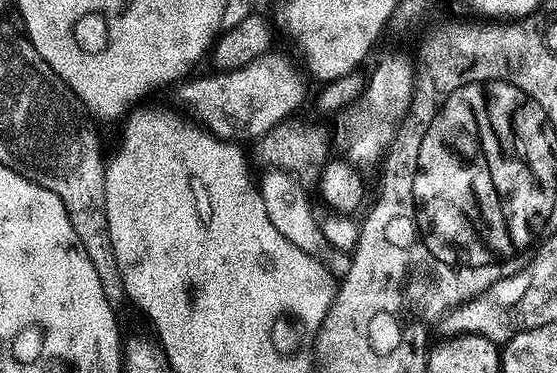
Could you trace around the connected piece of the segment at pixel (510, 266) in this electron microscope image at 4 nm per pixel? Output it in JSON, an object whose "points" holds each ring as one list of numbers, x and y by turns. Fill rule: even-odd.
{"points":[[481,88,471,92,463,104,461,110,465,110,465,118,461,118,461,126,453,128,453,138,447,140,445,138,445,146,443,150,439,148,439,152,447,152,457,168,459,168,459,176,461,176,461,206,459,206,459,220,455,222,455,218,451,216,451,206,447,204,443,198,439,198,439,194,443,196,443,190,439,190,437,182,425,182,423,176,423,152,435,152,435,150,417,150,417,158,415,158,415,166,413,166,413,174,411,174,411,206,413,206,413,224,415,224,415,248,421,248,421,234,427,236,427,248,441,260,447,262,449,266,457,268,457,270,479,270,479,268,499,268,499,277,509,278,513,274,520,272,523,267,521,262,517,260,515,254,507,252,507,250,529,250,529,246,515,242,505,234,505,222,499,214,497,200,495,194,491,190,491,184,487,180,487,170,483,168,483,162,477,162,477,146,475,146,475,124,477,124,477,116,479,114,471,114,473,104,483,98],[463,200,471,200,473,208,477,210,463,210]]}

